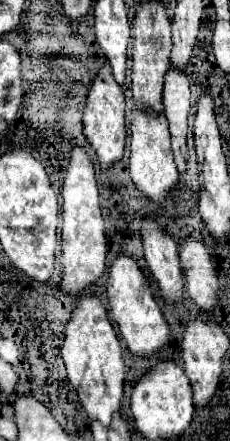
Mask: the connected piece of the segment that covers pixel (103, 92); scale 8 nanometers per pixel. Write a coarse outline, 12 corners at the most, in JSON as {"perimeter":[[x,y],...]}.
{"perimeter":[[108,62],[84,106],[84,134],[102,168],[122,160],[126,102]]}

